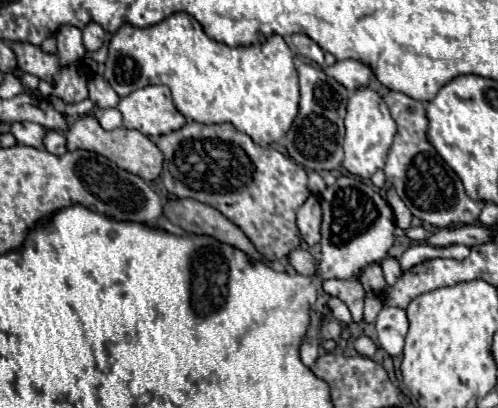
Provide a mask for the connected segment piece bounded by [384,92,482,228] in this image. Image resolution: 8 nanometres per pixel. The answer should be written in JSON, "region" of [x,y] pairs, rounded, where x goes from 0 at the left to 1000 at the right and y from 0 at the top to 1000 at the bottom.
{"region":[[[779,225],[771,250],[783,265],[787,289],[799,304],[799,324],[779,373],[779,392],[771,407],[775,441],[795,461],[799,480],[823,510],[823,520],[843,534],[851,549],[876,559],[908,559],[920,549],[952,549],[968,495],[952,495],[936,480],[924,436],[912,426],[908,412],[880,382],[871,358],[859,348],[859,289],[851,260],[839,245],[827,245],[803,225]]]}

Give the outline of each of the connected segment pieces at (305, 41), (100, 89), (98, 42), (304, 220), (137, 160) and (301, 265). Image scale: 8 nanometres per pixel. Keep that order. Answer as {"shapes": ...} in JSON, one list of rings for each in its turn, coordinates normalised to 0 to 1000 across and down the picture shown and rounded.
{"shapes":[[[[586,83],[582,103],[586,103],[594,132],[602,132],[602,137],[627,147],[627,152],[635,152],[639,162],[655,162],[651,157],[651,127],[647,127],[647,118],[627,93],[618,93],[610,83]]],[[[189,186],[177,201],[177,221],[185,255],[197,265],[229,265],[241,250],[241,235],[225,221],[225,211],[217,211],[217,201],[209,201],[205,186]]],[[[181,54],[181,59],[165,74],[165,98],[169,98],[173,123],[181,123],[181,127],[197,123],[197,118],[209,108],[209,74],[205,74],[205,64],[193,59],[193,54]]],[[[622,475],[618,490],[602,505],[594,520],[594,544],[606,588],[618,603],[639,598],[643,588],[643,544],[647,544],[647,515],[643,515],[643,490],[635,475]]],[[[173,279],[165,289],[157,289],[133,324],[129,324],[129,338],[133,338],[133,363],[137,368],[153,368],[153,363],[165,363],[165,368],[181,368],[181,373],[193,373],[193,377],[205,377],[213,382],[217,392],[233,397],[233,407],[241,407],[245,417],[257,417],[261,426],[273,426],[289,441],[313,441],[325,422],[325,373],[317,368],[317,358],[289,328],[281,328],[277,319],[257,319],[257,314],[229,314],[229,319],[209,319],[197,294],[185,284],[185,279]]],[[[594,608],[594,613],[582,623],[582,647],[590,652],[590,662],[594,662],[598,672],[610,672],[610,676],[627,676],[627,672],[635,672],[635,662],[639,662],[635,632],[631,632],[618,613],[606,613],[606,608]]]]}

